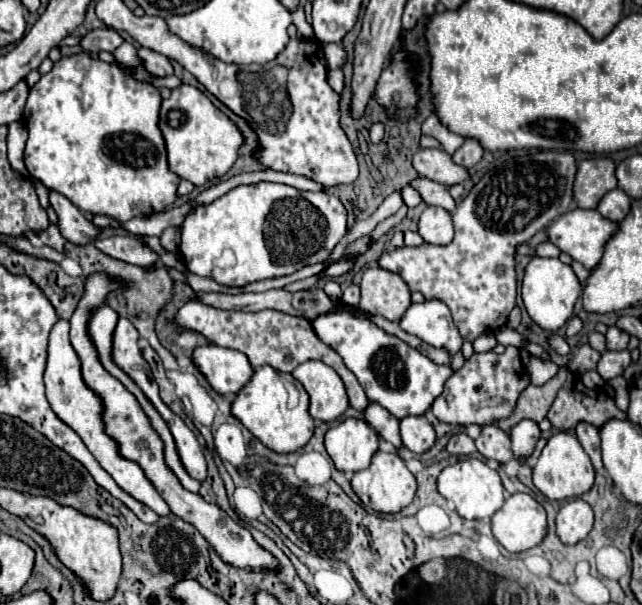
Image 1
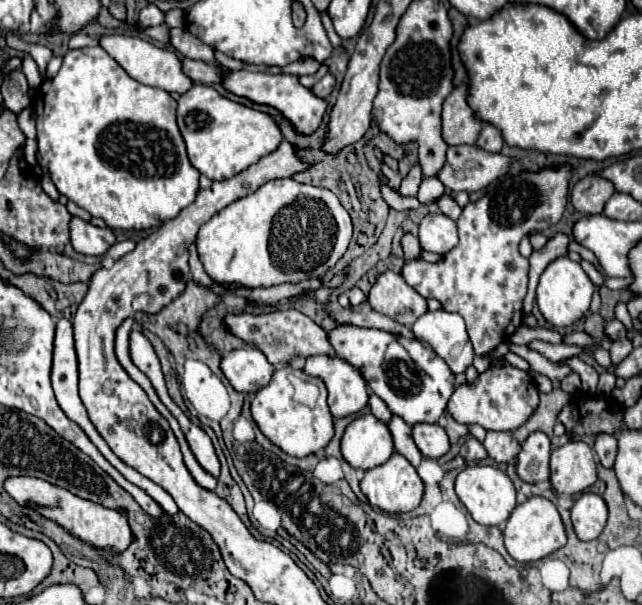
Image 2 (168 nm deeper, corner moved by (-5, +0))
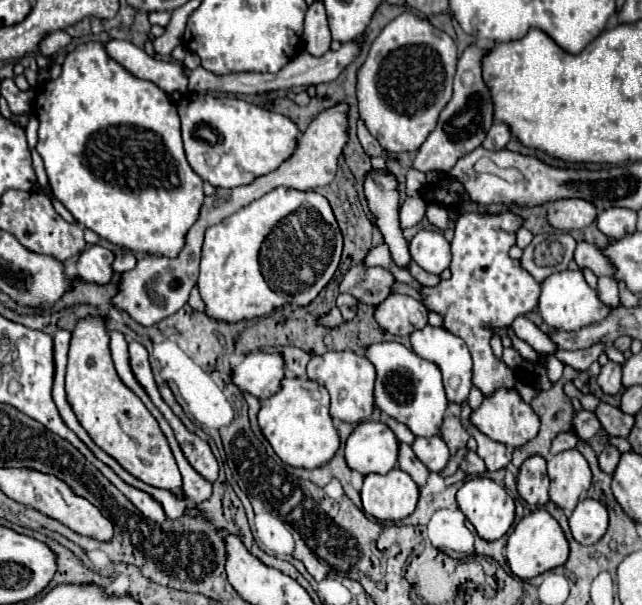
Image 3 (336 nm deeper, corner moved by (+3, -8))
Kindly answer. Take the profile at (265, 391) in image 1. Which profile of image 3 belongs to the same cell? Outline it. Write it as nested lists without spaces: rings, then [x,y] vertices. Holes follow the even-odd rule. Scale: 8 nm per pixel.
[[[286,368],[284,372],[280,390],[268,400],[262,400],[258,410],[260,432],[270,442],[278,458],[282,458],[282,462],[298,468],[318,468],[328,462],[340,446],[338,432],[328,414],[330,396],[323,386],[311,381],[307,374],[306,378],[296,378]]]

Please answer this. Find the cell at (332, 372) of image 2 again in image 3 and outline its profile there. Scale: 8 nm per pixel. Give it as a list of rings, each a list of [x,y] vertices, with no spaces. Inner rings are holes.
[[[352,350],[344,352],[326,352],[322,356],[312,356],[308,362],[308,378],[322,384],[330,394],[330,416],[338,418],[342,422],[362,422],[368,420],[374,408],[374,378],[376,370],[366,360],[366,356],[360,356]]]

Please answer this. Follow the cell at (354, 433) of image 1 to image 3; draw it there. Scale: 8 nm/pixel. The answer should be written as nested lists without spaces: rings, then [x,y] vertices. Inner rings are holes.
[[[360,422],[346,440],[344,458],[350,470],[366,474],[386,474],[396,466],[398,440],[382,422]]]

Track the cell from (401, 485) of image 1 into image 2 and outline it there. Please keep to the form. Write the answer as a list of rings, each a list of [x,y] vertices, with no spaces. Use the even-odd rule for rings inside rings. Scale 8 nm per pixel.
[[[394,452],[388,462],[380,464],[372,470],[366,470],[366,474],[360,482],[360,488],[366,494],[372,508],[378,508],[378,510],[388,512],[388,514],[412,512],[420,504],[422,494],[424,494],[424,482],[420,480],[416,468],[404,456],[400,456],[398,452]]]

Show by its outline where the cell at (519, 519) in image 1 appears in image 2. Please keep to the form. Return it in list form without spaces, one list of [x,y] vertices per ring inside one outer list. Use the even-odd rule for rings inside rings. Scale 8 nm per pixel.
[[[532,496],[524,504],[518,504],[506,522],[504,542],[506,542],[508,554],[516,562],[522,562],[522,564],[546,558],[548,554],[562,548],[566,544],[566,532],[564,532],[564,524],[556,506],[550,500],[540,498],[540,496]]]

